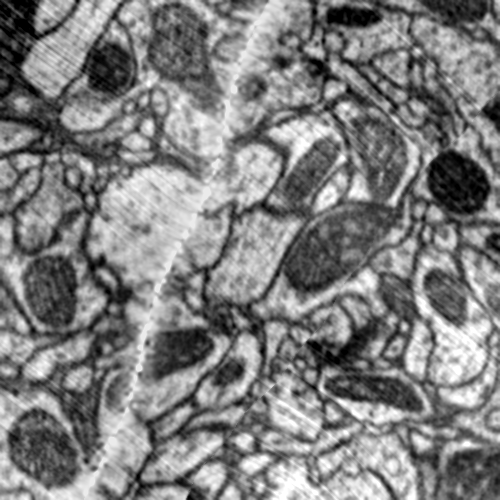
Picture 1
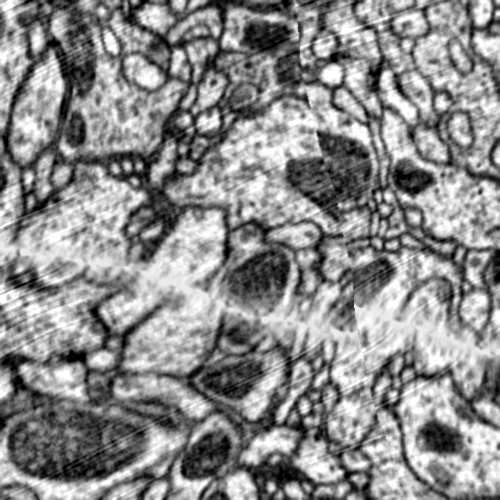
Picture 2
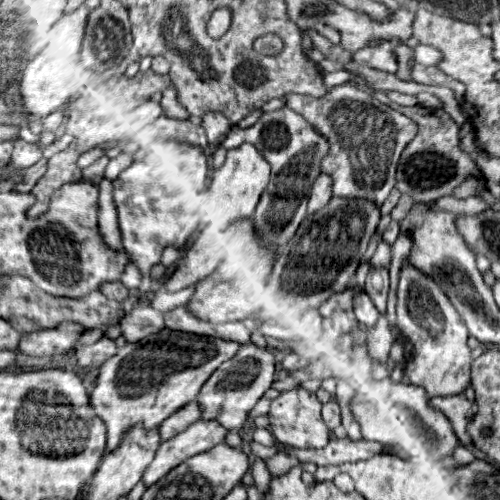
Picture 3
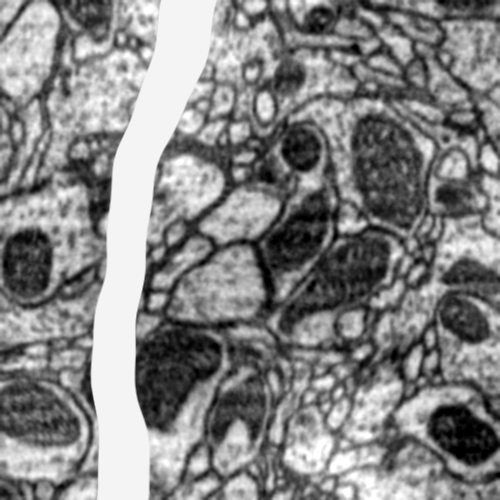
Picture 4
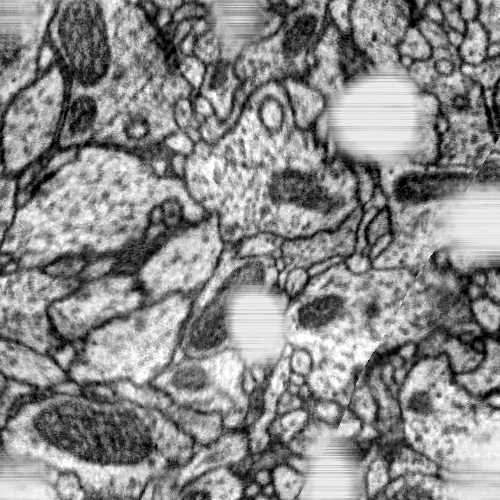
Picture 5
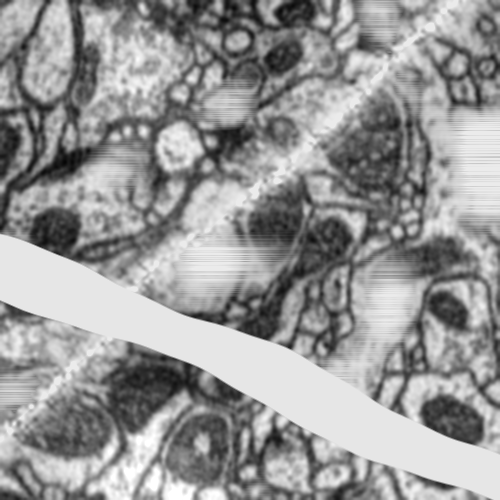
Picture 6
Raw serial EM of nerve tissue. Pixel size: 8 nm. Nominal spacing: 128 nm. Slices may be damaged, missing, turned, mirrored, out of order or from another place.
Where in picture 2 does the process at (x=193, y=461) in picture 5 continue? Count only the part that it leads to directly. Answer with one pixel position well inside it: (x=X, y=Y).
(x=272, y=440)

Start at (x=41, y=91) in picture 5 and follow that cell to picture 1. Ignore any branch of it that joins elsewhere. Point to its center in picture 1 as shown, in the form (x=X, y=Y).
(x=58, y=58)

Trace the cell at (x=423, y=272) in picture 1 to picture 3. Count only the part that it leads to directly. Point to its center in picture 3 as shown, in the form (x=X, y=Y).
(x=436, y=356)

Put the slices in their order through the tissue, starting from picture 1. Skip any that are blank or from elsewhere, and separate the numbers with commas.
1, 3, 4, 6, 2, 5

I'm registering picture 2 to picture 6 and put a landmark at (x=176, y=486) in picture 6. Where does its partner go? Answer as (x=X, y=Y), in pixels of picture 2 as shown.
(x=193, y=480)

